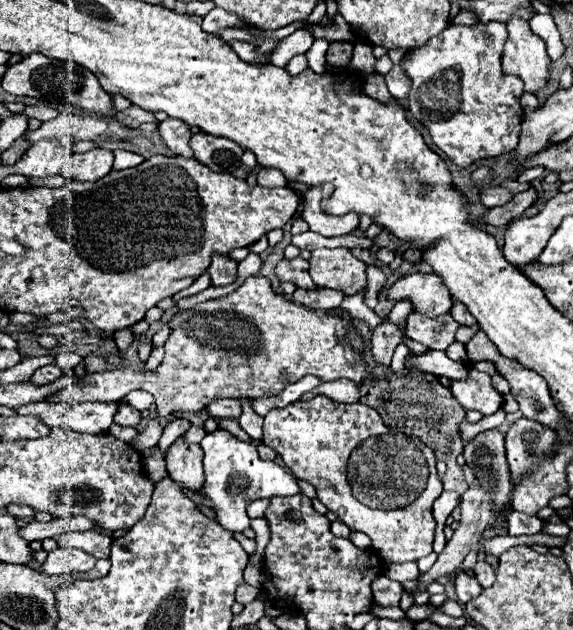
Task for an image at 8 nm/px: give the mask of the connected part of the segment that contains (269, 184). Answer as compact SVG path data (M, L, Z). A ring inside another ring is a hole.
M262 168L258 172L258 184L264 188L280 188L280 186L288 186L288 180L284 180L284 174L280 170Z

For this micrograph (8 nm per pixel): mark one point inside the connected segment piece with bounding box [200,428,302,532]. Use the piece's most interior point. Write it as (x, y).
(235, 475)

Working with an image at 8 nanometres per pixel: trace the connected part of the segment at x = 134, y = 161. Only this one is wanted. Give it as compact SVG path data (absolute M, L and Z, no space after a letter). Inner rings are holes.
M114 150L114 170L124 170L124 168L132 168L144 162L142 154L136 152L128 152L128 150Z

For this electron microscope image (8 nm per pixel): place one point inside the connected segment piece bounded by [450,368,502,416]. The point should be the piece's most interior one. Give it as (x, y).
(476, 393)

